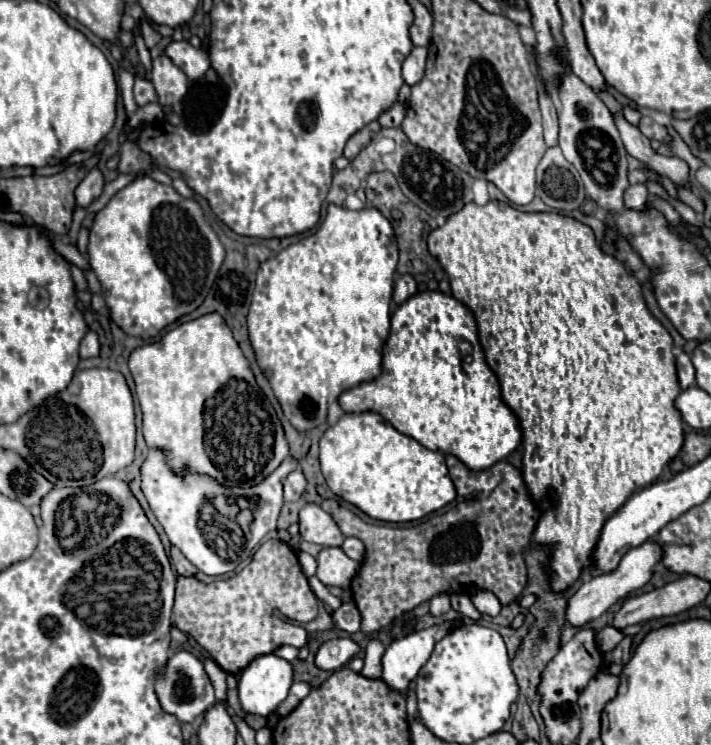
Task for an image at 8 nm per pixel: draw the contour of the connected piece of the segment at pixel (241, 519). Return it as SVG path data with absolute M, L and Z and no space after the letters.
M149 448L149 454L141 464L141 490L149 502L151 512L155 514L165 534L169 536L171 544L175 544L197 570L211 576L219 576L219 574L233 572L251 554L251 550L259 544L259 540L267 532L277 530L277 516L283 506L283 480L295 468L297 468L297 462L293 458L287 458L275 472L271 472L271 476L263 478L259 484L249 488L239 488L239 486L227 488L227 486L215 484L215 480L211 480L209 476L197 474L197 472L185 472L185 474L175 472L167 464L163 450Z

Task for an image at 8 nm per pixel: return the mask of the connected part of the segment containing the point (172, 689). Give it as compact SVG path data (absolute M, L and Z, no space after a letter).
M183 650L171 654L165 672L157 678L155 690L163 710L169 714L175 714L181 722L193 722L199 714L203 714L209 706L215 704L215 692L203 670L203 662Z

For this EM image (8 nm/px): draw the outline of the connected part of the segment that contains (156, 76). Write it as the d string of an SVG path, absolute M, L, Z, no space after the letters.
M161 54L153 60L153 70L151 70L151 82L157 90L159 104L161 106L173 106L175 102L183 100L189 88L189 80L183 74L179 66L171 62L169 56Z

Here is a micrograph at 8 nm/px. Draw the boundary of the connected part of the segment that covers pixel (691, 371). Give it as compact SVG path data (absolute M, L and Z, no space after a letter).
M685 352L677 356L677 380L679 380L681 390L687 390L695 384L695 368L691 364L689 354L685 354Z

